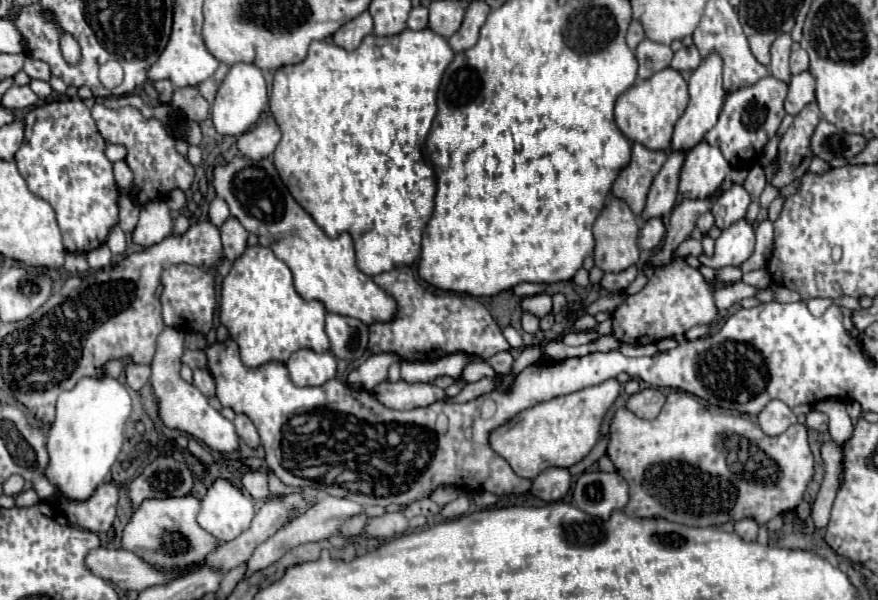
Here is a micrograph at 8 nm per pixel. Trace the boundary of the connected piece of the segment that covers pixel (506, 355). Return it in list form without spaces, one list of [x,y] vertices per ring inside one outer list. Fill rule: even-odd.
[[[499,352],[499,354],[495,354],[493,358],[489,358],[487,362],[489,362],[491,368],[495,370],[495,374],[501,378],[501,376],[507,376],[507,374],[511,372],[515,360],[513,360],[511,352]]]

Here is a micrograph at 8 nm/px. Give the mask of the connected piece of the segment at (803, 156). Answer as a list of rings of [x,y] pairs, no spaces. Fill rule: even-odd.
[[[815,102],[807,104],[793,120],[791,128],[783,134],[779,142],[779,156],[777,156],[777,170],[771,178],[771,186],[783,188],[793,180],[801,178],[811,164],[813,152],[809,148],[809,140],[813,136],[815,126],[821,120],[821,112]]]

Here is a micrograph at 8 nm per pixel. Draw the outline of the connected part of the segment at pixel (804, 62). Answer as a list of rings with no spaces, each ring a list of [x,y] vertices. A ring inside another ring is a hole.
[[[793,42],[791,46],[791,72],[799,74],[809,68],[809,56],[807,52],[799,46],[799,42]]]

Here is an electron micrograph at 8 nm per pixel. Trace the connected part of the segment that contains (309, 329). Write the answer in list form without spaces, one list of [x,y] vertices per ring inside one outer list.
[[[249,246],[223,278],[219,318],[229,330],[229,336],[237,342],[245,366],[259,366],[269,360],[285,362],[301,348],[327,352],[325,314],[327,310],[321,302],[307,302],[297,294],[289,266],[279,260],[271,248]]]

